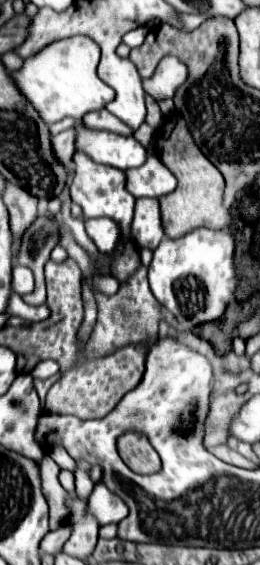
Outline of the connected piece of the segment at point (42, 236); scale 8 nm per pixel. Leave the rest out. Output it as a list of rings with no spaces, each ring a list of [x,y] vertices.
[[[42,212],[38,214],[36,222],[24,232],[24,238],[20,238],[16,262],[30,268],[34,272],[34,292],[26,294],[24,300],[32,306],[46,302],[46,284],[44,284],[44,264],[48,260],[48,254],[52,248],[60,242],[58,232],[58,216],[46,218]]]

